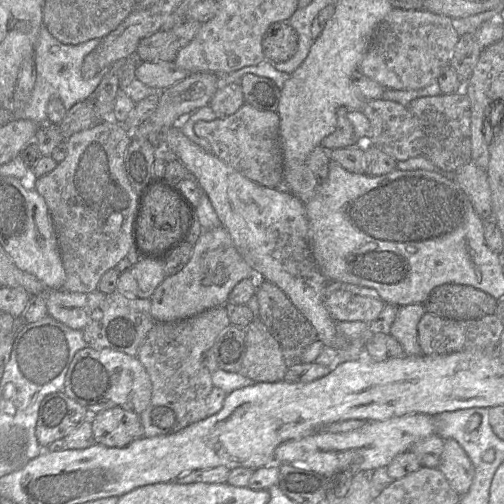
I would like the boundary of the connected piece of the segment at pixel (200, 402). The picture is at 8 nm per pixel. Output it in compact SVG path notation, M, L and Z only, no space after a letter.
M224 306L211 308L195 316L173 322L154 321L136 355L152 382L150 403L139 415L143 426L143 437L177 433L208 417L206 398L213 388L213 383L211 372L203 366L201 358L229 325L230 320Z

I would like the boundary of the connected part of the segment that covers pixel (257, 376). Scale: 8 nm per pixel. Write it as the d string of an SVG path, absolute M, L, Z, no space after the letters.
M259 318L245 329L245 356L239 373L255 382L284 379L285 365L280 345Z

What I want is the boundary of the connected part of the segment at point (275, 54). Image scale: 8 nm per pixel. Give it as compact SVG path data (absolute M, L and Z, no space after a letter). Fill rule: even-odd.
M288 21L276 22L263 35L262 49L270 62L287 61L298 49L298 33Z

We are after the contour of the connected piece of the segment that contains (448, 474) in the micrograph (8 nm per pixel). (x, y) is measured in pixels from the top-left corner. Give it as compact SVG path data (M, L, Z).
M444 440L438 469L458 495L468 492L474 477L474 467L457 441Z

